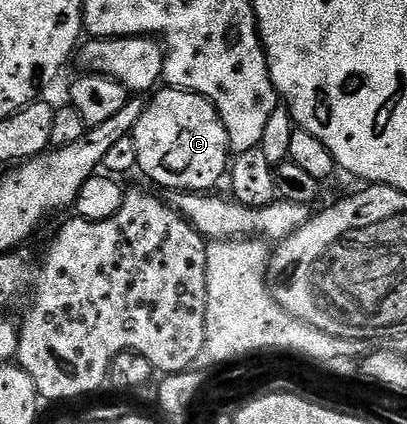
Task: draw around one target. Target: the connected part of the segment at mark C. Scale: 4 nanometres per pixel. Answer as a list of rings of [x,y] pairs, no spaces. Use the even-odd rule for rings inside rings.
[[[174,87],[155,90],[132,134],[136,141],[138,171],[166,187],[167,192],[213,192],[221,179],[223,182],[232,162],[228,133],[218,110],[203,95],[191,91],[177,91]]]

